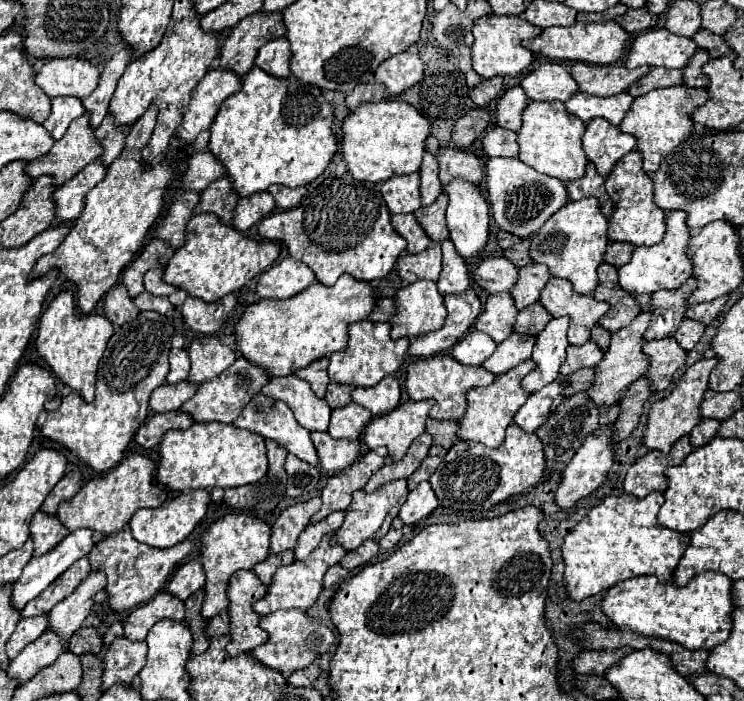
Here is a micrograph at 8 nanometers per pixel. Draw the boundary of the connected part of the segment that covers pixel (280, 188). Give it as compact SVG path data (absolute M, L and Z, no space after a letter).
M275 185L275 187L269 187L267 189L275 201L277 201L277 207L281 209L291 209L295 205L299 205L299 201L303 199L305 195L305 187L285 187L285 185Z

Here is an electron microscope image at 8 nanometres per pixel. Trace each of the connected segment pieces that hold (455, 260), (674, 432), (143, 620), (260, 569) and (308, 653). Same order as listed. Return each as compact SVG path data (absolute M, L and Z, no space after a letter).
M445 239L441 247L443 247L443 271L437 281L439 293L445 295L445 293L465 291L471 285L471 275L465 259L455 251L451 239Z
M715 357L697 361L695 365L691 365L687 369L687 373L681 377L681 381L673 387L673 391L665 399L653 403L651 413L649 413L649 423L647 423L647 429L643 435L643 443L649 449L659 449L663 453L669 453L673 443L679 441L683 435L691 433L691 429L703 419L699 413L699 405L705 397L705 391L709 389L709 375L717 363L719 363L719 359L715 359Z
M159 591L147 603L137 605L125 621L125 637L133 641L145 641L147 633L159 619L185 619L185 603L167 591Z
M289 549L289 551L281 551L281 553L271 553L265 561L257 563L253 567L255 575L259 575L259 579L265 583L265 585L271 585L273 583L273 575L279 567L283 565L289 565L295 561L295 553Z
M299 609L275 611L267 617L261 617L261 627L269 633L269 641L255 647L251 655L259 659L259 663L265 663L267 667L277 669L281 673L291 673L309 667L319 655L327 653L337 639L337 635L327 625L307 615L307 611L299 611Z

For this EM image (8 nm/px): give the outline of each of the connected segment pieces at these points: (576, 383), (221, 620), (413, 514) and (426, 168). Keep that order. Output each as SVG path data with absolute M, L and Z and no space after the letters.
M587 367L583 371L575 371L569 377L563 377L571 383L571 387L567 389L567 397L577 393L577 391L587 391L587 387L591 387L591 383L595 381L595 367Z
M221 613L213 617L207 625L207 635L209 637L219 637L219 635L229 635L229 615Z
M421 481L419 487L409 493L407 501L403 503L403 507L399 511L399 517L405 525L413 525L413 523L421 521L423 517L427 517L437 505L439 505L439 501L431 489L431 483Z
M427 151L421 163L421 197L423 205L429 205L435 201L443 191L443 185L439 181L439 159L435 153Z

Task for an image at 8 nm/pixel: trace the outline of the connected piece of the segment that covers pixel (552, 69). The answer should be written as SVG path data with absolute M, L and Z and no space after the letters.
M541 63L523 81L521 87L533 101L567 101L579 91L567 65L563 63Z

